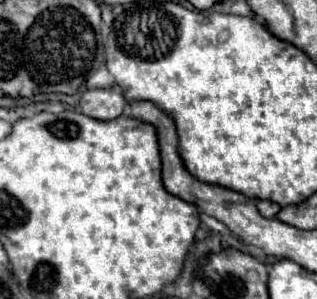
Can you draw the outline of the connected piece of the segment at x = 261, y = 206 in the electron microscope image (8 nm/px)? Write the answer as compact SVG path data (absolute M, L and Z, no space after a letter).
M259 200L259 202L257 202L257 210L259 210L261 216L265 216L265 218L275 218L277 212L281 210L281 206L275 204L275 202L271 202L271 200Z

